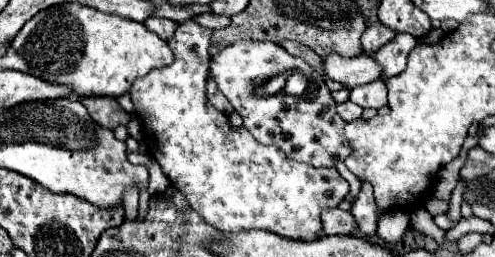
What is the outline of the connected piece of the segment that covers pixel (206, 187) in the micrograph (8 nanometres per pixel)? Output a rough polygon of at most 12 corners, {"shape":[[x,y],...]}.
{"shape":[[212,29],[130,87],[164,175],[212,227],[316,241],[348,195],[206,103]]}

